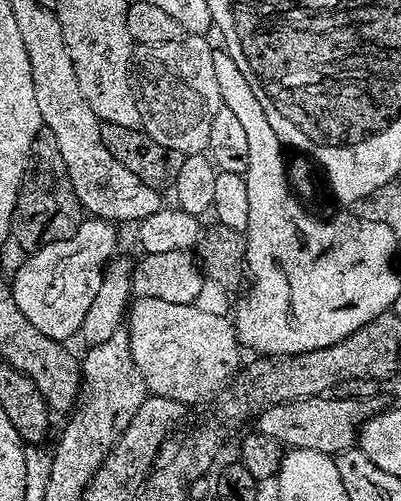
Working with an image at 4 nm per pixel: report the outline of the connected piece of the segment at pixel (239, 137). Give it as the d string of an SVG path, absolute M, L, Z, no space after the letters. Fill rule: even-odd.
M221 106L218 114L214 114L214 122L210 125L207 155L185 156L182 170L178 170L178 178L174 185L174 191L176 191L175 207L197 218L204 218L206 214L208 216L212 210L214 182L218 169L243 176L245 170L250 166L250 150L246 147L246 129L238 122L234 110ZM207 155L212 156L216 166L207 160L209 158Z

